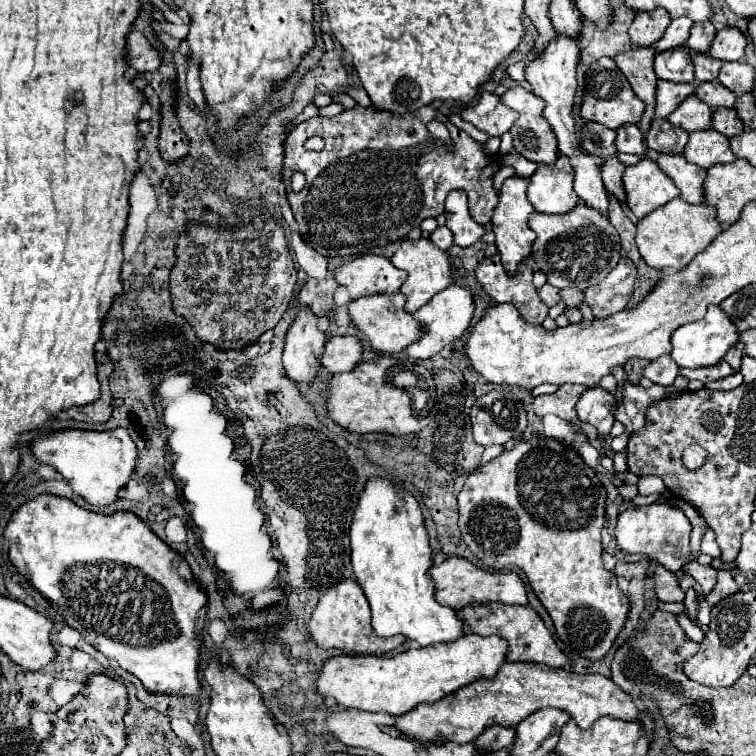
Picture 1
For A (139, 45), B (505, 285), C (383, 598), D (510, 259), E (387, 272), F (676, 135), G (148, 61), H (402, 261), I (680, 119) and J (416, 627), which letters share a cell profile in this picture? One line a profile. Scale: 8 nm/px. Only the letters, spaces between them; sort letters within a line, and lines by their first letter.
A G
B
C J
D
E
F
H
I

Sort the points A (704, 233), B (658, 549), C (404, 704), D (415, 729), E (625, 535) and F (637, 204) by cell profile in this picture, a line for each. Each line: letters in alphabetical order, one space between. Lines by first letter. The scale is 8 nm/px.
A
B E
C
D
F

